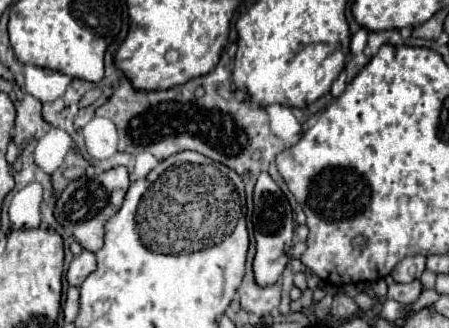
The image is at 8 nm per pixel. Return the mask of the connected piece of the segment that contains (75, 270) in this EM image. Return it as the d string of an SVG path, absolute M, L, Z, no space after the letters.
M83 251L79 257L75 257L67 269L67 283L79 287L93 271L97 269L97 259L91 251Z

